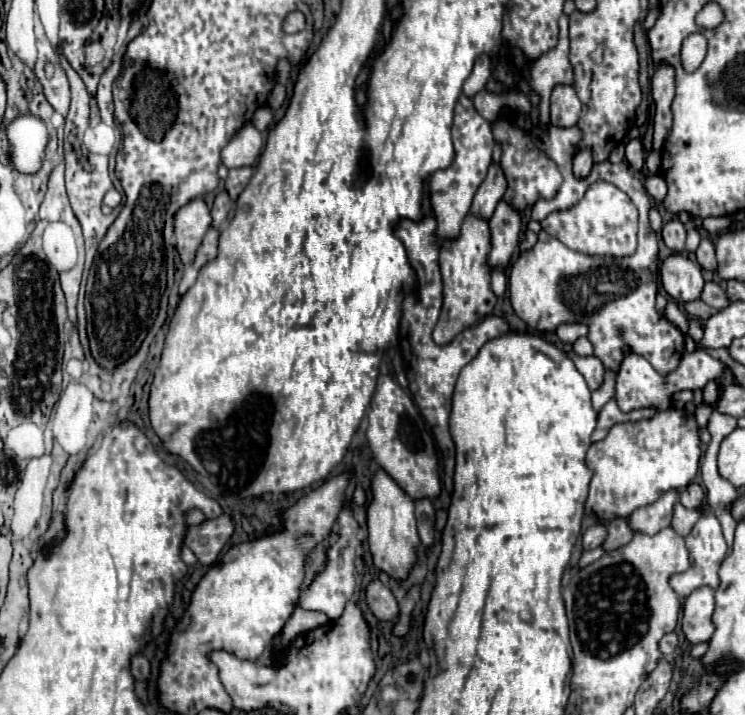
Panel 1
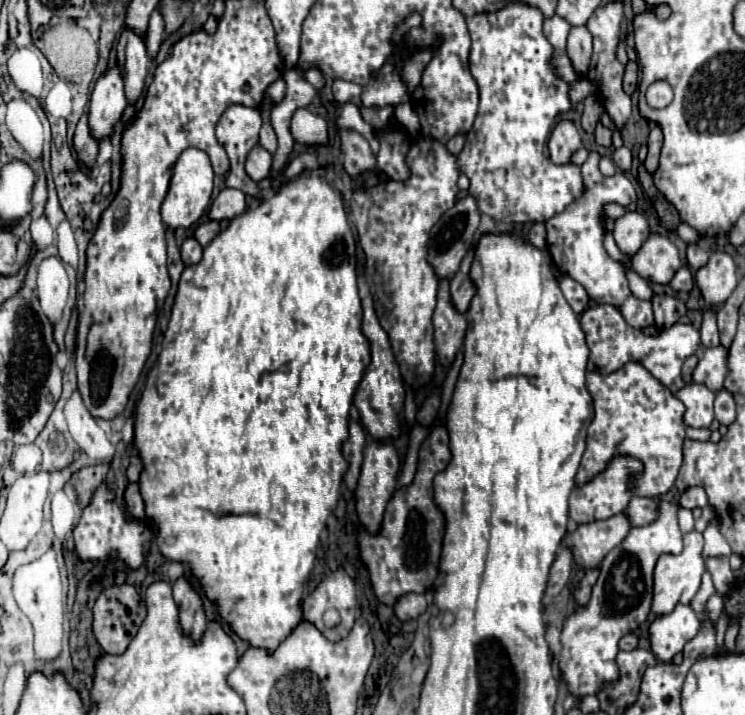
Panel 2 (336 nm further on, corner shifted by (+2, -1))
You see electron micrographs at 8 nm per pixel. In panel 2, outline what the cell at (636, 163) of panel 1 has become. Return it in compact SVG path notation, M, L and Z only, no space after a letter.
M619 147L619 149L615 149L615 153L613 153L613 161L615 161L615 165L617 165L619 169L627 171L627 169L631 167L631 151L629 151L627 147Z

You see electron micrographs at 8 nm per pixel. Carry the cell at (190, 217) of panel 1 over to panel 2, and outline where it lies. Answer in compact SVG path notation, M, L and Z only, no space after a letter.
M185 149L173 167L171 187L161 207L161 217L165 227L175 231L179 227L189 229L191 225L195 225L205 213L205 209L209 207L211 193L213 193L213 169L207 153L201 149Z

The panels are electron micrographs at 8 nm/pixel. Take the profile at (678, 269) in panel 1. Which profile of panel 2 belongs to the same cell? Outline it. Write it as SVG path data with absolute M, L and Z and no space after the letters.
M651 233L643 247L631 257L633 271L649 283L671 283L673 275L681 269L677 247L663 235Z

